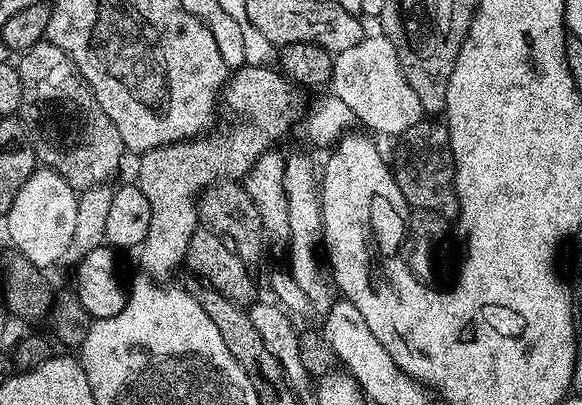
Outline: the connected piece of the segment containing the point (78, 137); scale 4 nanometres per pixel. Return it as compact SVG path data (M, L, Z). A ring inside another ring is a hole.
M43 39L20 53L16 65L19 78L23 82L19 115L25 124L29 146L35 150L38 161L44 167L55 170L74 190L109 184L121 164L121 155L126 155L127 149L123 138L119 138L119 130L115 130L115 122L107 118L81 73L77 71L72 58L50 40Z

